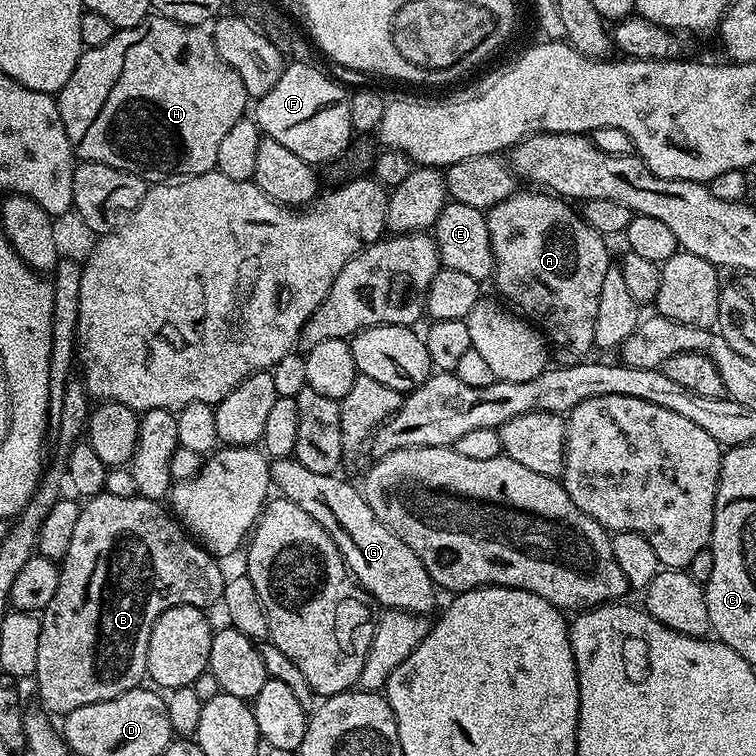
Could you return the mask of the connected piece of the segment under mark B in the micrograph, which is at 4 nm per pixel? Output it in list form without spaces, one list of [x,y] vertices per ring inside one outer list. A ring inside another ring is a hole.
[[[101,492],[98,496],[89,496],[83,501],[78,522],[74,526],[74,535],[70,538],[70,550],[66,550],[63,560],[59,561],[60,581],[58,590],[54,590],[54,598],[44,608],[39,617],[40,633],[38,634],[38,662],[34,673],[36,680],[36,692],[40,695],[40,700],[49,713],[67,714],[78,706],[86,706],[90,702],[106,702],[126,690],[137,687],[141,683],[140,679],[145,679],[148,671],[148,643],[150,642],[150,630],[154,622],[167,608],[173,608],[179,604],[189,604],[195,608],[207,609],[208,604],[212,604],[221,599],[224,594],[224,582],[226,572],[220,569],[221,561],[201,547],[180,526],[176,517],[170,514],[169,509],[163,503],[148,500],[139,494],[130,497],[119,497],[118,494]]]

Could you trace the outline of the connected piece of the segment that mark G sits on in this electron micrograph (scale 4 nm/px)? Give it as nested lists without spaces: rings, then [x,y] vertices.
[[[276,458],[270,465],[271,483],[277,489],[280,487],[279,495],[283,499],[302,506],[302,510],[306,510],[310,518],[318,521],[335,538],[338,550],[344,555],[344,561],[348,563],[348,571],[368,591],[368,595],[377,605],[384,604],[380,606],[385,609],[399,608],[401,611],[413,614],[428,614],[428,611],[436,604],[437,585],[432,583],[430,574],[418,558],[418,554],[414,554],[414,550],[410,550],[410,546],[406,546],[406,542],[402,542],[398,534],[388,529],[376,517],[374,510],[370,510],[363,491],[357,485],[355,488],[350,481],[339,480],[341,477],[336,474],[314,474],[314,470],[306,470],[306,466],[302,466],[302,462],[294,458]]]

